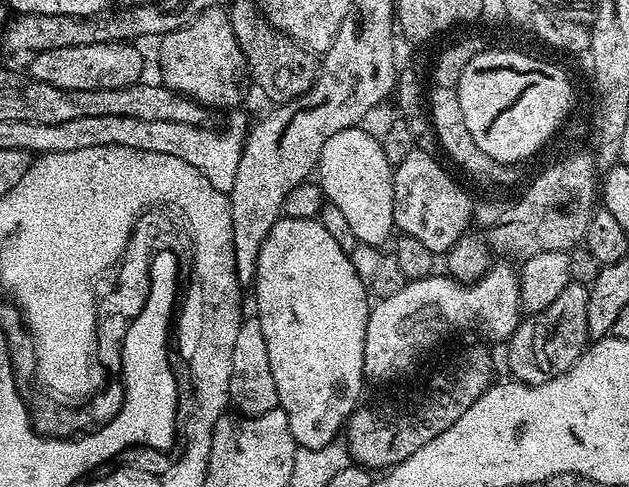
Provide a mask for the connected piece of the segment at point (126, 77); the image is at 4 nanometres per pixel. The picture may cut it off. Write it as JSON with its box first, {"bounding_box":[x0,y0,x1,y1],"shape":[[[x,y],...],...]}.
{"bounding_box":[29,42,142,90],"shape":[[[101,42],[80,44],[72,48],[52,48],[33,55],[29,60],[29,77],[44,84],[52,84],[65,90],[107,90],[124,88],[139,81],[142,74],[142,54],[137,45],[125,42]]]}

